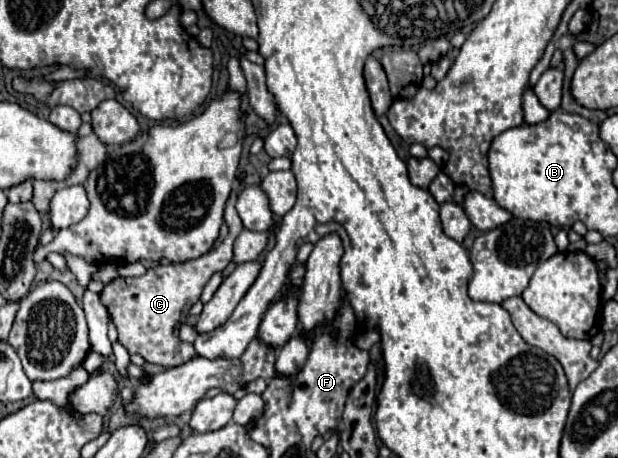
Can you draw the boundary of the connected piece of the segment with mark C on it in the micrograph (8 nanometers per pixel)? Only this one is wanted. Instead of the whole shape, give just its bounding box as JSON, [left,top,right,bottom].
[99,189,243,369]

